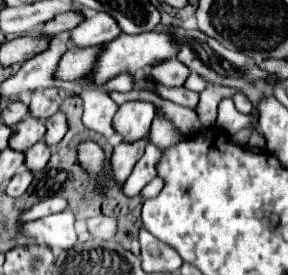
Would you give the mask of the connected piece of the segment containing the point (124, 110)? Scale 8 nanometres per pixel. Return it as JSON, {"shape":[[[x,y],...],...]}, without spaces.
{"shape":[[[128,101],[114,115],[114,129],[124,141],[138,141],[150,133],[156,107],[150,101]]]}

